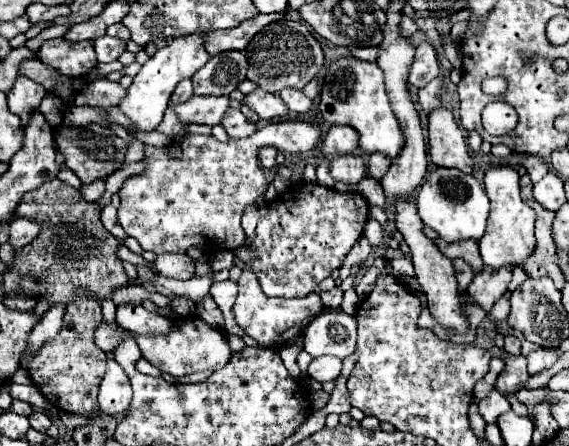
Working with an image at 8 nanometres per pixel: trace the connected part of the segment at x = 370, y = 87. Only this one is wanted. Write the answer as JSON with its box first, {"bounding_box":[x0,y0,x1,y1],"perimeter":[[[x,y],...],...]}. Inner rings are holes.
{"bounding_box":[320,57,404,159],"perimeter":[[[354,57],[336,59],[328,67],[326,81],[322,85],[320,111],[324,121],[332,125],[350,125],[360,135],[360,149],[366,153],[384,153],[388,159],[396,159],[404,149],[404,127],[400,127],[384,85],[384,73],[376,63],[360,61]]]}

